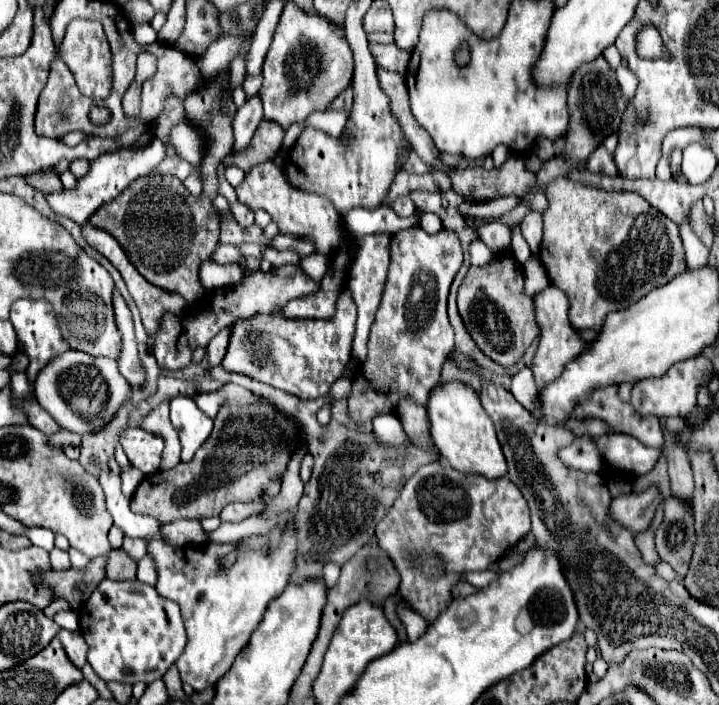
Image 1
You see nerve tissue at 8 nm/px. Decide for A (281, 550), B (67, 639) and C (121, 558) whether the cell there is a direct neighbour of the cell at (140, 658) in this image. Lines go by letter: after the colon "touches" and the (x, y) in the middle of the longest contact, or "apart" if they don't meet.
A: touches (181, 618)
B: touches (86, 644)
C: touches (119, 580)

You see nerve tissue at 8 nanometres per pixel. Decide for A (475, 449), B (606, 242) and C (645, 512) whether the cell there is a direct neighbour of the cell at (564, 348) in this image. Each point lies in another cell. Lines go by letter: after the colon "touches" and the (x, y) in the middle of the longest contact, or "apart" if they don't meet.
A: apart
B: touches (568, 306)
C: apart

